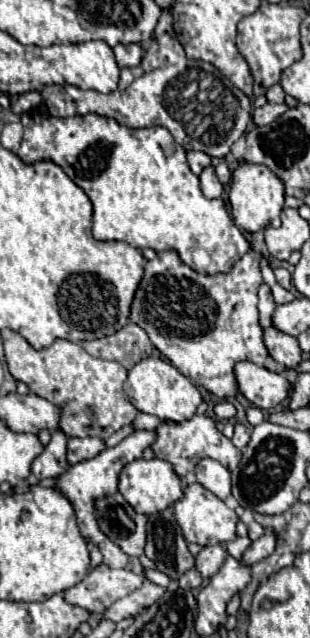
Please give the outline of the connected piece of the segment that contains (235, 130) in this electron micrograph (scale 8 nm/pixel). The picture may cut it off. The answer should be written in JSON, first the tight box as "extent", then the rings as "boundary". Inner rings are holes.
{"extent":[41,34,251,158],"boundary":[[[171,34],[155,36],[141,64],[121,70],[121,84],[111,94],[51,84],[41,90],[41,96],[51,116],[97,112],[101,116],[115,118],[127,128],[163,126],[187,152],[199,150],[217,158],[225,158],[225,154],[229,154],[231,144],[245,134],[245,128],[251,122],[249,98],[235,88],[213,64],[187,60],[179,40]]]}

